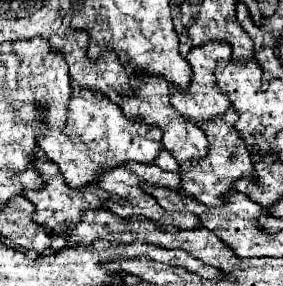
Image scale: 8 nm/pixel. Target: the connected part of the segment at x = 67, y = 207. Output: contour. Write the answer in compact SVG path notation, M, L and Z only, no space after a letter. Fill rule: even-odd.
M35 158L33 168L43 176L45 186L41 190L25 190L25 198L35 206L33 222L45 230L59 230L59 226L75 226L83 210L91 208L87 200L81 198L79 190L69 188L63 182L57 166L45 162L45 158Z

